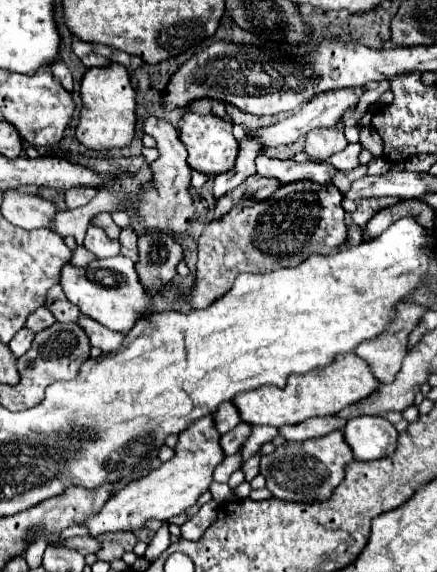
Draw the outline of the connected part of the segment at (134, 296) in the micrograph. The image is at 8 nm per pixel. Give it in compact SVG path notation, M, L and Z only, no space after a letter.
M123 255L109 257L109 259L95 259L83 269L65 265L61 269L61 285L67 299L75 303L83 315L89 315L91 319L119 333L131 331L137 319L149 317L155 301L153 295L149 295L141 285L135 265Z

